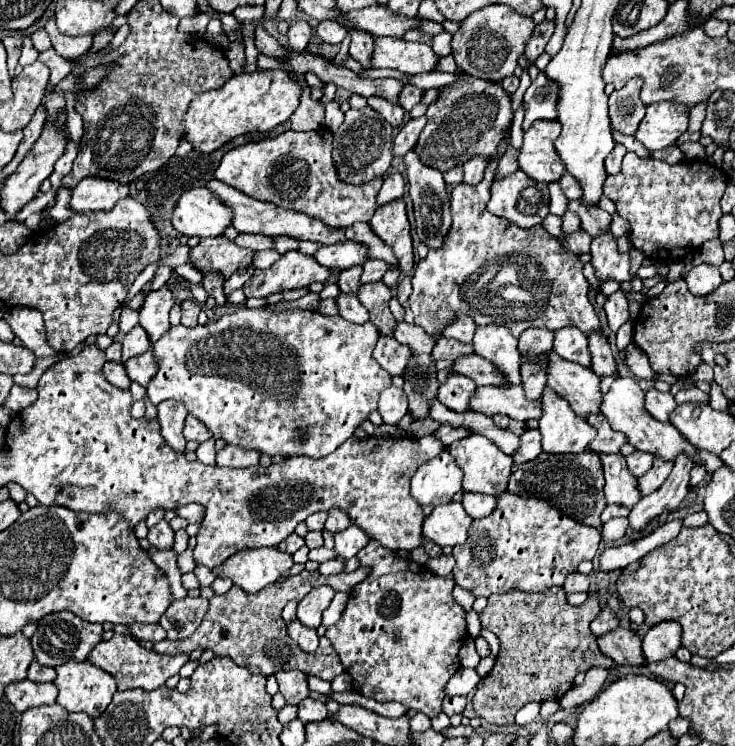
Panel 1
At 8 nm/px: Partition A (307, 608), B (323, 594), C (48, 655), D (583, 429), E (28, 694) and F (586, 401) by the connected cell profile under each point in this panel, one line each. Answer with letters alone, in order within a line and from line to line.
A B
C
D
E
F

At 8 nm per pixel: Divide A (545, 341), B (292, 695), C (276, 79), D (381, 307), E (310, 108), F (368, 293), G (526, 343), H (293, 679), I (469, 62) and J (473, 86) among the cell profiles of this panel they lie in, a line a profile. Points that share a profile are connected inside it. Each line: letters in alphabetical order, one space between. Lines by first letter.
A G
B H
C
D F
E
I
J

